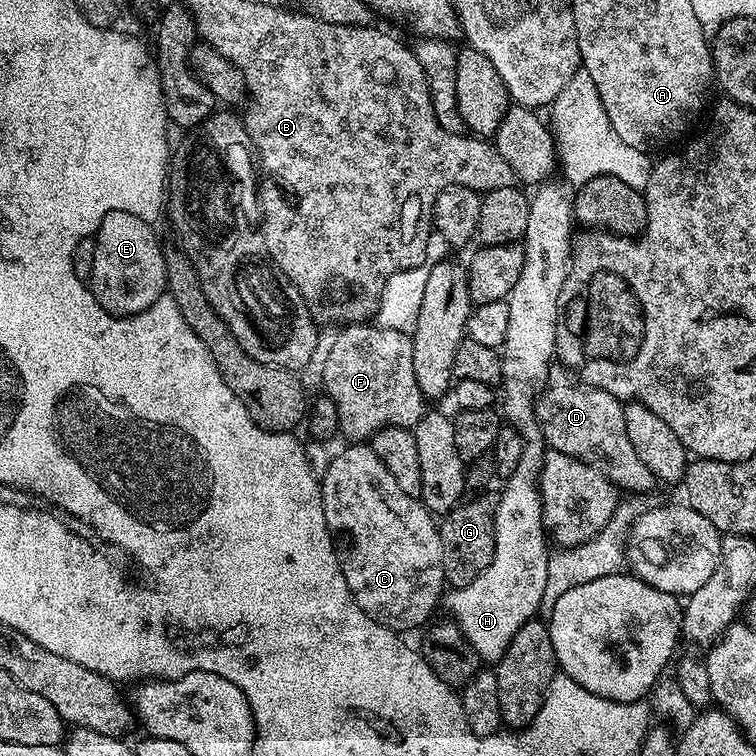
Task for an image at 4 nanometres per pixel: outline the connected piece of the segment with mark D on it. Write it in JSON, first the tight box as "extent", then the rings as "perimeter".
{"extent":[534,366,657,492],"perimeter":[[[564,366],[556,367],[549,367],[546,383],[534,400],[536,421],[540,424],[545,445],[553,452],[561,452],[590,465],[617,489],[648,492],[657,487],[656,476],[642,466],[634,445],[630,438],[626,438],[624,404],[614,394],[584,383],[575,371]]]}

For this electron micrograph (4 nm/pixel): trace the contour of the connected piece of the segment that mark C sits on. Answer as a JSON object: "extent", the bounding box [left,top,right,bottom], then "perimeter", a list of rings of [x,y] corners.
{"extent":[320,442,446,634],"perimeter":[[[352,442],[347,446],[349,448],[342,449],[329,462],[320,480],[326,526],[336,545],[336,557],[342,566],[346,586],[350,594],[354,594],[358,606],[366,610],[368,617],[386,625],[393,632],[404,634],[407,628],[423,629],[433,619],[432,611],[436,604],[438,608],[446,592],[437,517],[428,511],[420,499],[405,494],[398,487],[394,474],[386,470],[382,458],[374,454],[371,446],[364,442]]]}

